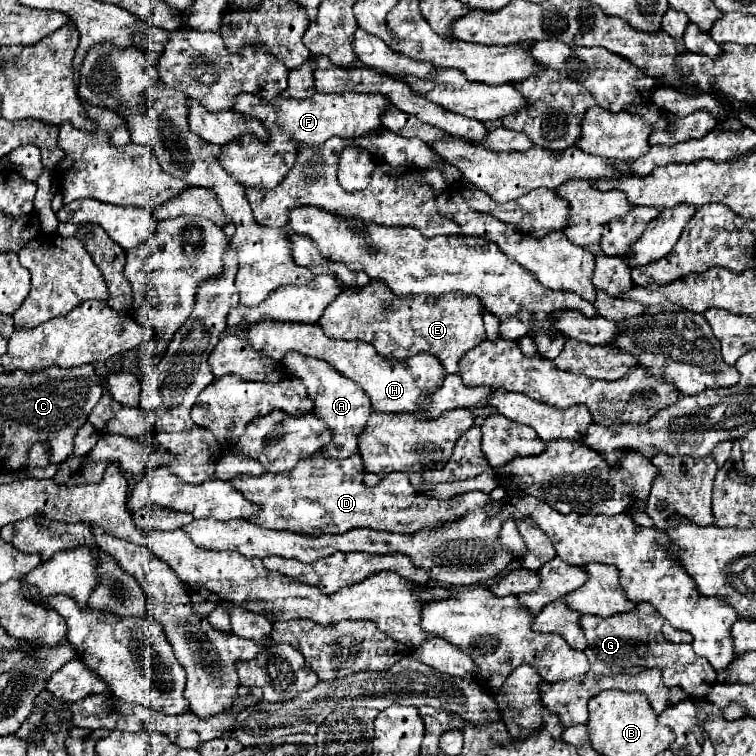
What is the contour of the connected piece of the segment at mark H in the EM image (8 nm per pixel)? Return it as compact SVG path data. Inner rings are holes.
M262 319L254 325L248 321L242 321L240 329L248 333L246 343L252 349L266 353L266 357L274 361L282 361L284 355L290 351L298 351L306 357L316 357L316 359L326 361L338 373L358 383L370 397L372 409L378 413L404 413L412 409L422 409L422 405L430 403L430 397L426 397L426 393L430 389L441 387L445 378L442 365L438 365L438 361L434 361L434 357L430 357L428 353L418 353L418 357L408 357L406 361L400 361L400 363L380 361L380 357L374 353L374 347L366 345L366 341L354 343L354 341L332 339L324 335L320 325L302 325L302 323Z

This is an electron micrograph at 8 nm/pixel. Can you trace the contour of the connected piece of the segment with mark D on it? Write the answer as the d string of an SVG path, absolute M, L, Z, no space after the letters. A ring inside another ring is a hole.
M318 453L298 463L290 473L266 473L262 477L238 475L230 483L242 491L248 501L262 507L258 517L250 517L256 525L306 535L346 533L360 527L392 533L418 533L424 527L436 529L452 525L462 513L478 507L486 509L486 505L490 505L490 495L482 491L470 491L452 501L428 499L414 491L407 473L402 472L395 472L395 485L392 485L392 475L386 475L374 489L366 489L362 485L362 467L354 467L354 457L348 457L346 461L322 461Z

